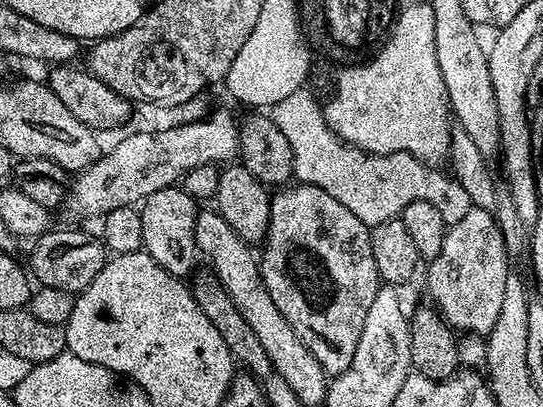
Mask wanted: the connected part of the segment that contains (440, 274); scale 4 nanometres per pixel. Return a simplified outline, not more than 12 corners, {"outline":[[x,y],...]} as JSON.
{"outline":[[473,205],[428,264],[432,306],[488,337],[511,274],[490,208]]}

